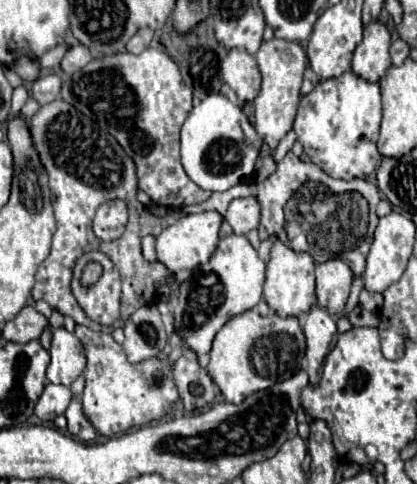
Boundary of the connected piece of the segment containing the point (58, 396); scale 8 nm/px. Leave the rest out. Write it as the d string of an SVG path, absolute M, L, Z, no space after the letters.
M48 382L46 388L44 388L44 392L42 392L42 396L40 396L40 400L38 400L38 404L36 404L34 414L40 420L50 422L56 416L60 416L60 414L66 412L70 400L72 400L72 392L70 392L68 386L56 386L56 384Z

